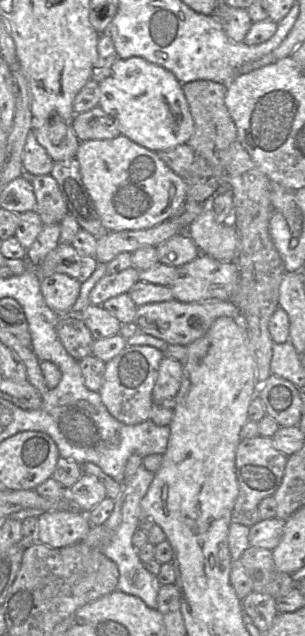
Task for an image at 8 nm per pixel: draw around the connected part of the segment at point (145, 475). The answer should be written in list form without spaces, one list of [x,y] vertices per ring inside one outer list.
[[[141,465],[129,482],[122,483],[122,492],[114,500],[113,511],[103,524],[110,531],[110,541],[101,548],[101,552],[117,565],[119,572],[117,590],[137,596],[148,607],[157,609],[157,596],[161,584],[157,575],[150,573],[145,568],[144,563],[138,556],[139,549],[132,543],[133,534],[138,529],[138,524],[142,517],[140,502],[147,493],[154,474]]]

